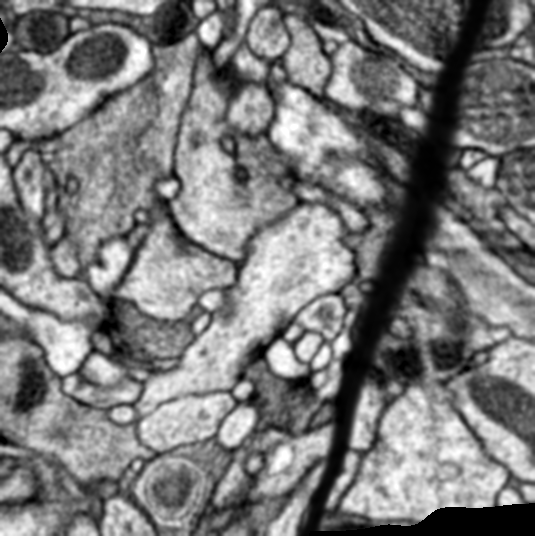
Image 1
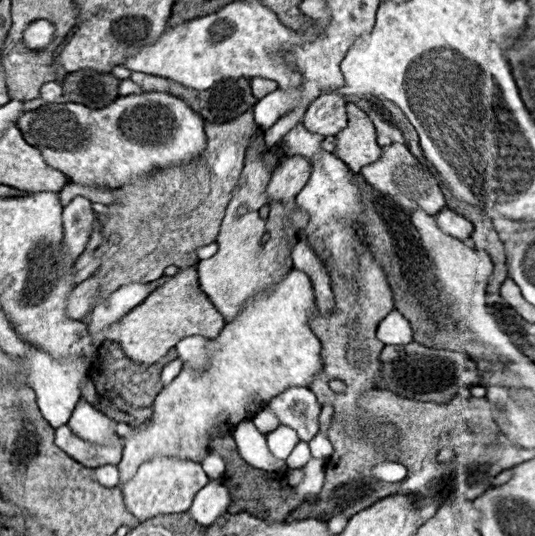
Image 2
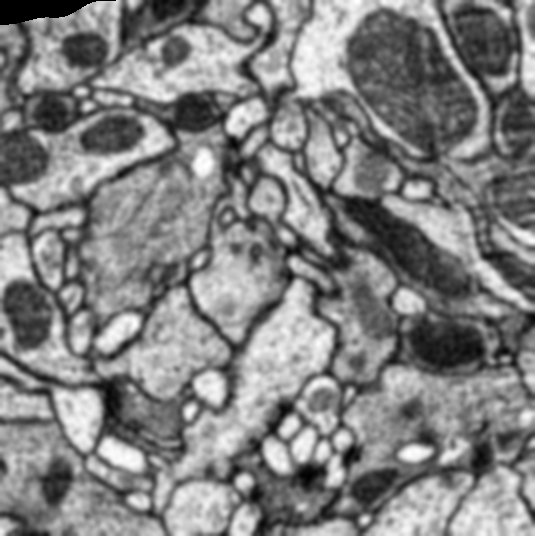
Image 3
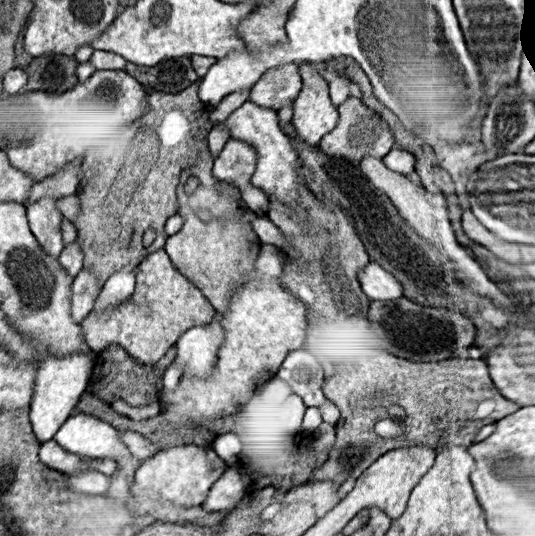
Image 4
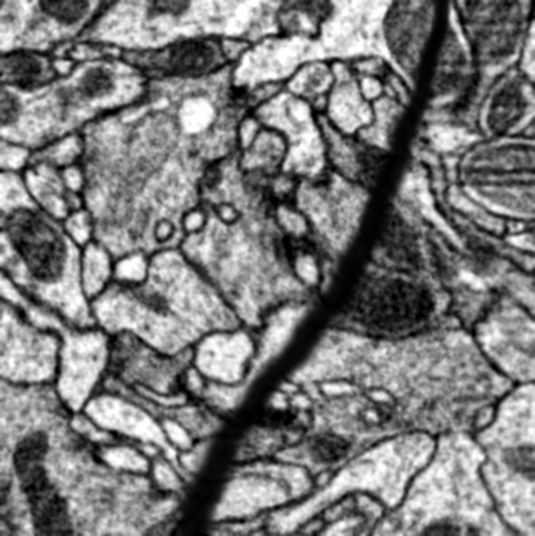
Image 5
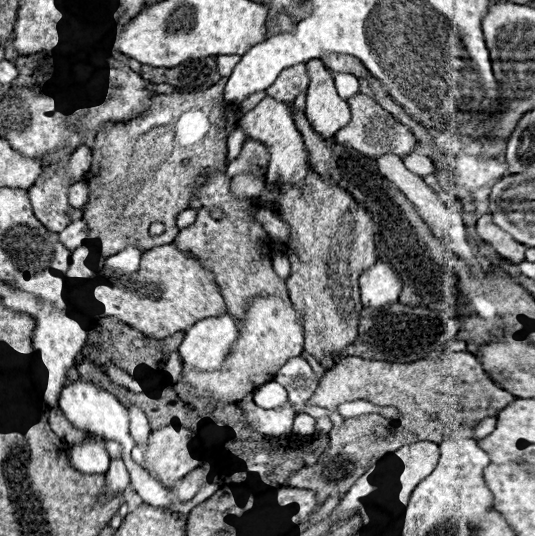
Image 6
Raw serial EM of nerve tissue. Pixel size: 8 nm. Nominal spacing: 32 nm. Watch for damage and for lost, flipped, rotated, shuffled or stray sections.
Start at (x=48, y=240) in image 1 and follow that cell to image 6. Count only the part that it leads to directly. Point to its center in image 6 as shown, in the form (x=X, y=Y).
(x=75, y=235)

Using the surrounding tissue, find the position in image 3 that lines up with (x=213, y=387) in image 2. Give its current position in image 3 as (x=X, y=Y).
(x=235, y=414)

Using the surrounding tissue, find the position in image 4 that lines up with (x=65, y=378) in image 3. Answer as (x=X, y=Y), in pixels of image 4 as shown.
(x=56, y=351)

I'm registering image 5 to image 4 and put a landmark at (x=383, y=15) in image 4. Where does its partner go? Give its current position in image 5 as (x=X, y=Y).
(x=412, y=16)

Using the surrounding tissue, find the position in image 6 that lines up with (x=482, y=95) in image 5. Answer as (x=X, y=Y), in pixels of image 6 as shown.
(x=509, y=129)

